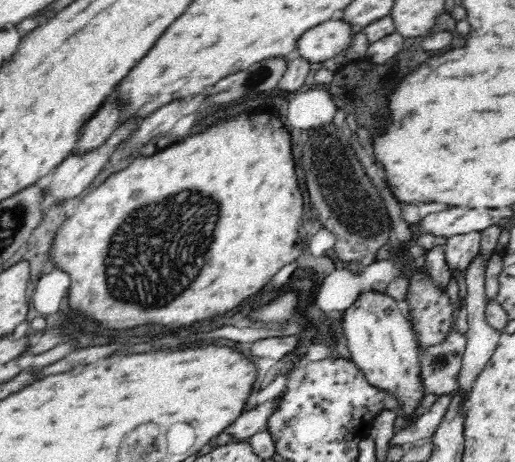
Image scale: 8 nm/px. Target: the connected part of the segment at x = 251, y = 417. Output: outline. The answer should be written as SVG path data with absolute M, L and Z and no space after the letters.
M266 402L248 412L242 412L230 426L226 426L224 434L230 434L236 442L247 442L253 434L265 430L268 414L271 412L270 406L275 404Z

